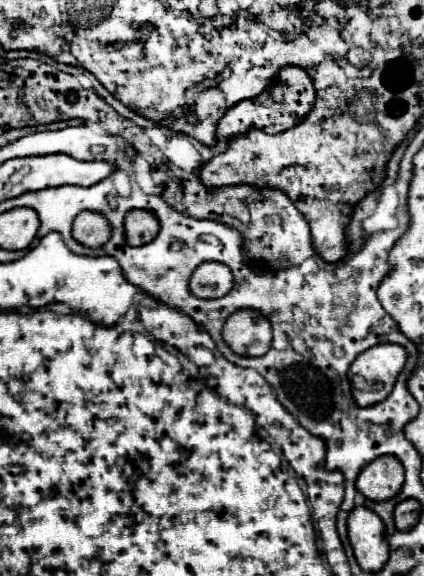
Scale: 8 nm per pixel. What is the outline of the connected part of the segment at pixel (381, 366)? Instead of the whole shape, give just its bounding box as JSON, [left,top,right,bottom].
[349,343,407,407]

